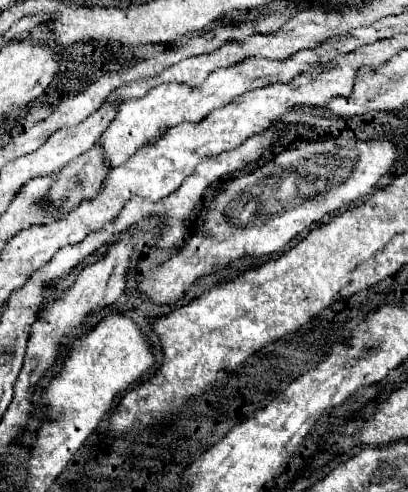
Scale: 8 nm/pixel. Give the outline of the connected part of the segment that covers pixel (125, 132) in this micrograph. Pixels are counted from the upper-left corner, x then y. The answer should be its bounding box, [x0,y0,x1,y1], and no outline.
[100,27,378,169]

